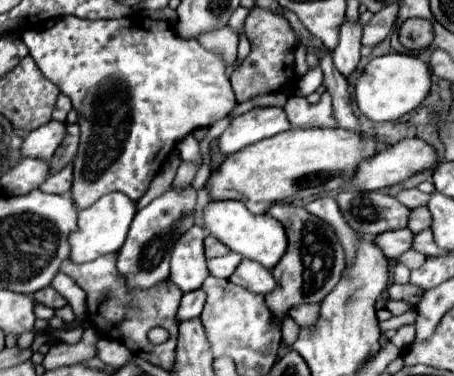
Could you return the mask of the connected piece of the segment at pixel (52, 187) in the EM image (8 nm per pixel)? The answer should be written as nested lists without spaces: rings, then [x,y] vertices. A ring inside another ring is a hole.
[[[70,162],[56,176],[48,176],[46,182],[40,186],[40,190],[48,192],[48,194],[66,194],[66,192],[70,192],[70,188],[72,188],[72,168],[74,168],[74,164]]]

